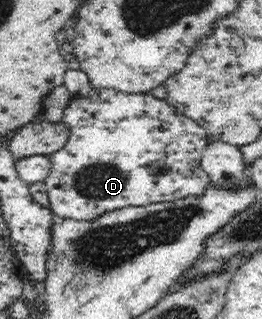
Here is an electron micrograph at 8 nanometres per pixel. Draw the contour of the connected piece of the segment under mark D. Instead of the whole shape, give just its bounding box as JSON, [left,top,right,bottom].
[44,86,213,221]

